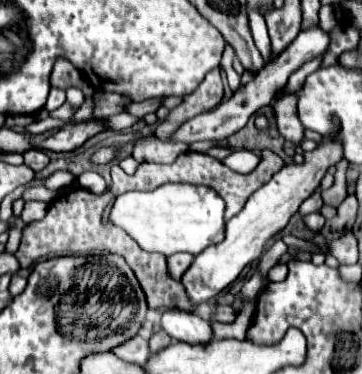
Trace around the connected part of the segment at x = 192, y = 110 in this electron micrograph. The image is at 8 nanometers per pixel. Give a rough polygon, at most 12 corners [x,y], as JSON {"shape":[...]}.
{"shape":[[219,69],[183,97],[157,127],[167,139],[183,121],[211,111],[223,99]]}

